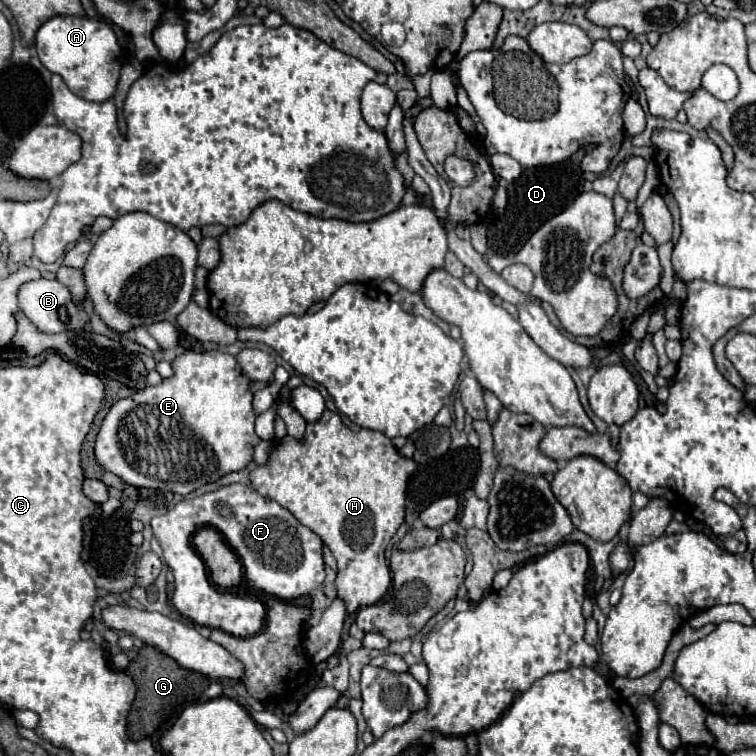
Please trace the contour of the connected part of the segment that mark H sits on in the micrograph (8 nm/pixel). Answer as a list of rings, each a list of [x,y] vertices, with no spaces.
[[[326,409],[318,423],[310,423],[306,427],[304,441],[286,437],[270,453],[268,465],[258,465],[250,473],[250,479],[252,487],[260,495],[274,499],[278,505],[288,509],[302,525],[312,529],[324,541],[324,545],[330,547],[338,563],[338,597],[346,603],[346,611],[354,613],[360,607],[376,605],[390,589],[392,579],[384,559],[384,551],[404,521],[406,483],[414,469],[416,463],[402,457],[386,435],[370,429],[352,431],[342,423],[338,413]]]

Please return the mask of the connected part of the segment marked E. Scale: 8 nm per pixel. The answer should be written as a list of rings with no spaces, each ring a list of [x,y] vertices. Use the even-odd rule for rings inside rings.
[[[186,351],[172,361],[174,375],[164,379],[160,385],[146,387],[134,393],[134,397],[120,399],[112,405],[102,421],[96,437],[94,453],[98,463],[118,475],[124,483],[148,489],[166,489],[172,493],[188,495],[206,483],[214,483],[228,473],[242,471],[254,457],[254,447],[260,437],[254,431],[256,413],[252,407],[254,393],[250,391],[252,381],[242,373],[240,365],[230,353],[222,351]],[[150,443],[152,443],[152,475],[150,475]]]

